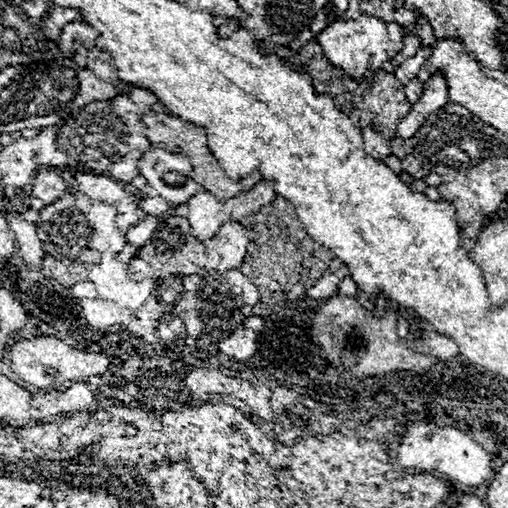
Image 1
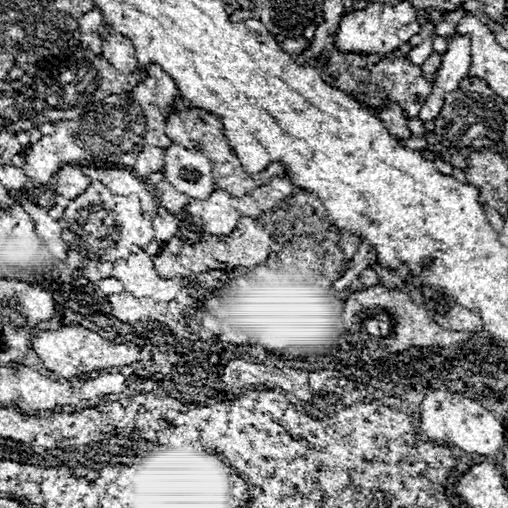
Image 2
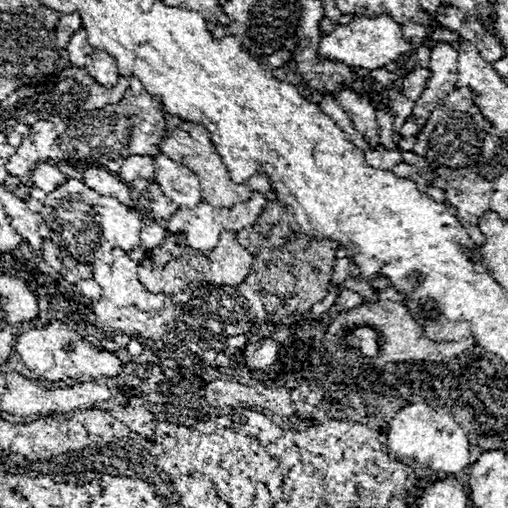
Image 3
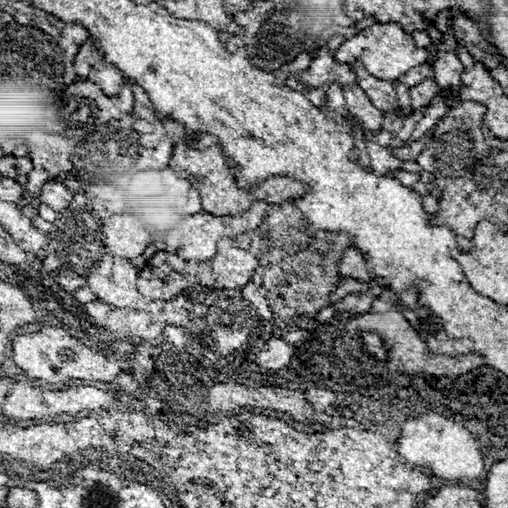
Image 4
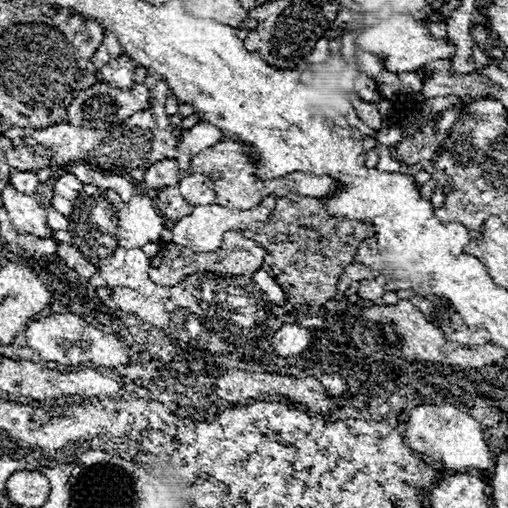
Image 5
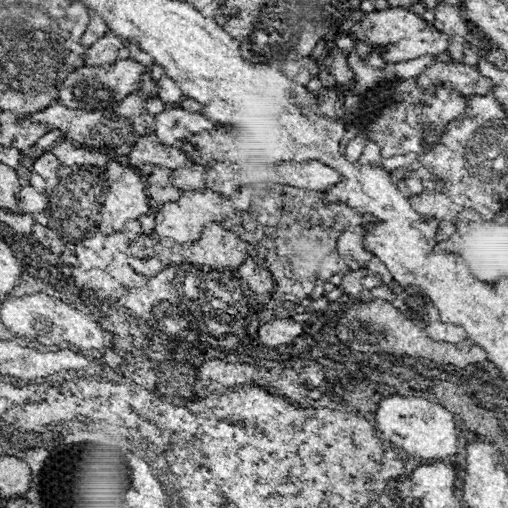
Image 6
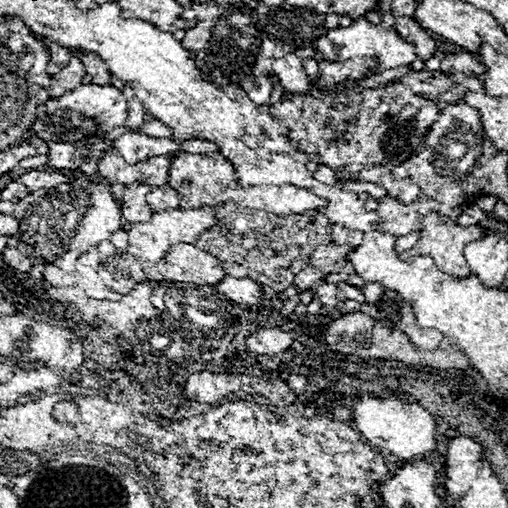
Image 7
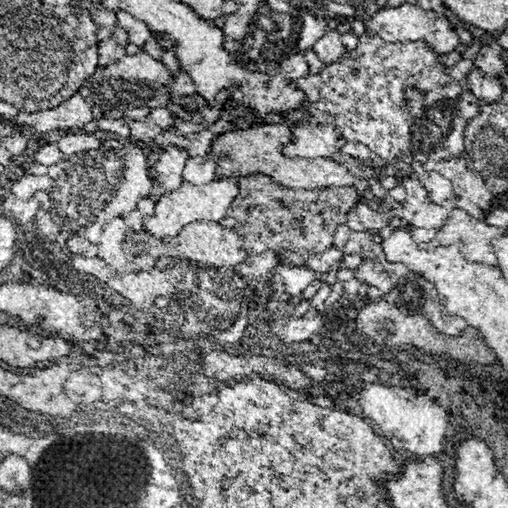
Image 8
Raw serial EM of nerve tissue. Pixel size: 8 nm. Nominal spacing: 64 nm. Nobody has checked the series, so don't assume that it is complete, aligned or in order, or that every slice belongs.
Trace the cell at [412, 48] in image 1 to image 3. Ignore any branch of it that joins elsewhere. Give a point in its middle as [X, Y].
[416, 33]

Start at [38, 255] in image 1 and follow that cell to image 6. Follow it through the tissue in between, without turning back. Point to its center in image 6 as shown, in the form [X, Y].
[2, 183]

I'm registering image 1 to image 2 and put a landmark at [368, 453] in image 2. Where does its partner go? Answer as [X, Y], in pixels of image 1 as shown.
[333, 483]

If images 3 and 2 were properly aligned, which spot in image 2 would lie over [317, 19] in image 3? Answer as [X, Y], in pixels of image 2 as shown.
[339, 5]

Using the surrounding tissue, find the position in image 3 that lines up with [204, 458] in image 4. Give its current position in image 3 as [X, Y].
[202, 449]

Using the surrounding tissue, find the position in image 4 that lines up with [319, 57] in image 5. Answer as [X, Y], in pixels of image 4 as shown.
[305, 64]

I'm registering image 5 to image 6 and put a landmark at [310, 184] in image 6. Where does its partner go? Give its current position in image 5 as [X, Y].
[330, 195]

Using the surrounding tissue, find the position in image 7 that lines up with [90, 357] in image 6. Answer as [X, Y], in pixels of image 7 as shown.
[70, 380]

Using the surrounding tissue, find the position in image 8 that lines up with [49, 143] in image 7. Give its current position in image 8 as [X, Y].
[87, 110]

